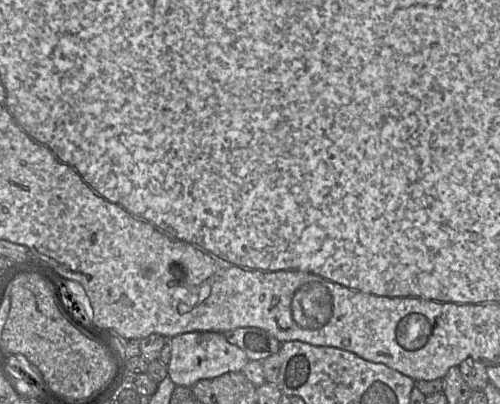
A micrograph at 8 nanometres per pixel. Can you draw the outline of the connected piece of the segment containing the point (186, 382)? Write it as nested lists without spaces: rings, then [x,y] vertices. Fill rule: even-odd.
[[[196,331],[176,335],[167,339],[170,344],[170,360],[167,376],[176,386],[192,387],[203,379],[212,379],[229,372],[240,372],[248,363],[246,353],[230,344],[223,333]]]

